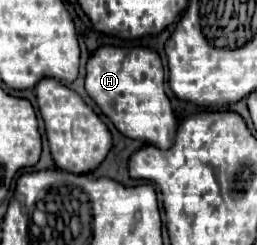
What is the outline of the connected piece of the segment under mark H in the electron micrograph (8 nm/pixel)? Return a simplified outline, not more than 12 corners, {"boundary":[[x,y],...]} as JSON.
{"boundary":[[101,46],[85,90],[123,136],[167,150],[157,52]]}

